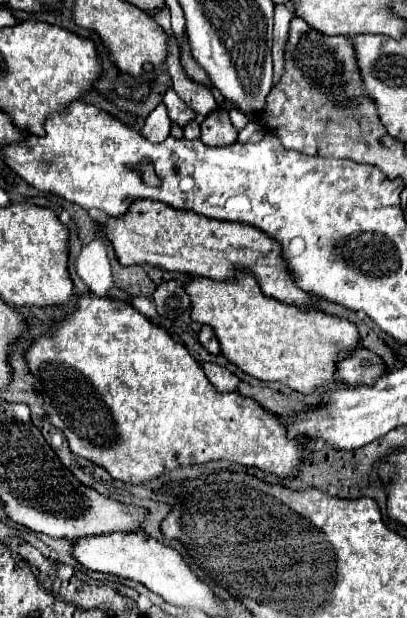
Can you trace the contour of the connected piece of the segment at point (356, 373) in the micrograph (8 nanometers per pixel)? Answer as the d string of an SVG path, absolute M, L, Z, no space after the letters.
M359 347L353 349L347 357L339 359L337 367L337 377L345 381L347 385L363 385L363 383L373 383L375 379L383 377L385 365L379 355L373 351Z

